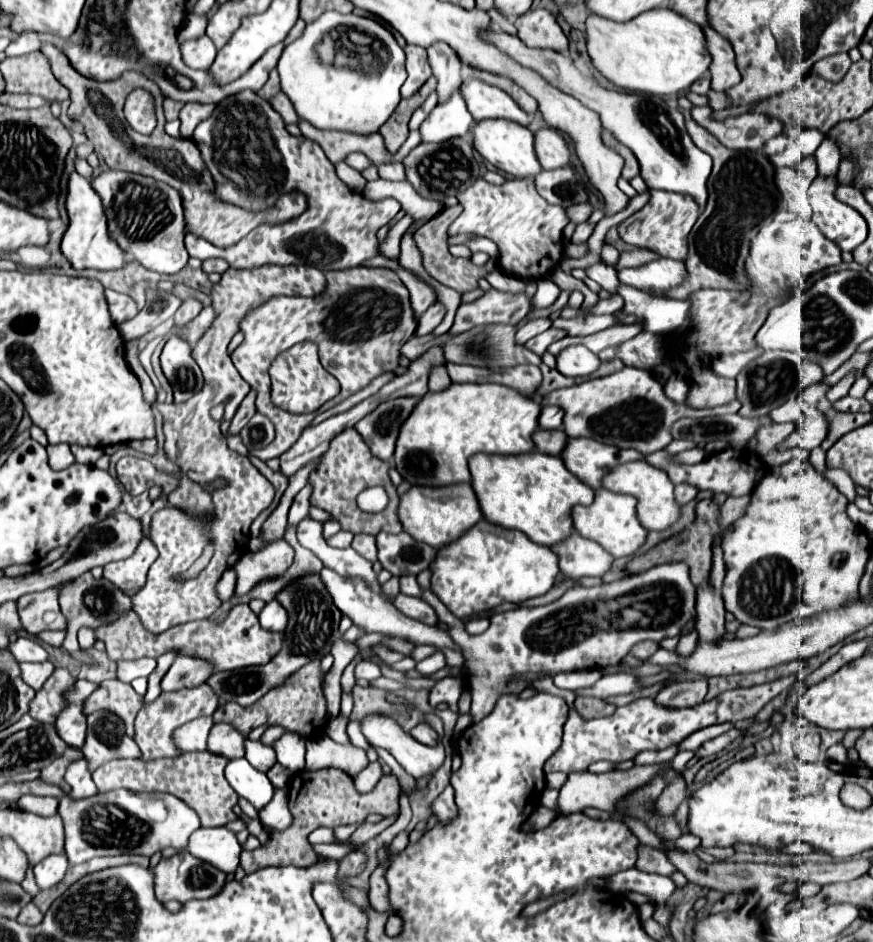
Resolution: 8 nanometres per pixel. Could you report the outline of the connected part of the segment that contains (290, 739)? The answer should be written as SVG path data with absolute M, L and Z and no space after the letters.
M284 734L280 740L274 742L274 750L276 750L276 758L278 762L292 770L292 772L300 772L304 770L304 738L298 734Z

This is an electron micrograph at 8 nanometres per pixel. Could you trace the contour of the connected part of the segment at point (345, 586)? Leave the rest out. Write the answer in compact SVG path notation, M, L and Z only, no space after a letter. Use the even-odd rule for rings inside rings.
M322 568L320 572L334 604L340 608L342 614L346 614L354 626L362 628L366 634L382 634L382 636L388 636L388 638L404 638L416 646L420 644L430 644L430 646L436 646L438 650L442 648L450 648L450 650L456 650L456 652L462 652L462 648L450 638L450 634L438 626L428 626L428 624L422 624L414 618L408 618L404 616L394 604L386 602L382 596L374 594L360 578L342 578L338 576L334 570L330 568Z

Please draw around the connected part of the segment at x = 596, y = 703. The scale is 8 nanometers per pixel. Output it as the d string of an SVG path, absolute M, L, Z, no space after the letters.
M578 696L576 702L574 702L576 710L584 716L584 718L596 718L596 716L610 716L616 706L612 704L606 704L604 700L600 698L590 698L590 696Z

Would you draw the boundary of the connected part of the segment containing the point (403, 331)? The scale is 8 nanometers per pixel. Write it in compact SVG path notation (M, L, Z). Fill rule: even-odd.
M384 268L332 270L326 272L326 290L314 298L278 296L246 312L240 322L244 342L234 350L232 362L240 370L240 376L256 390L258 412L266 414L276 428L274 442L266 448L250 450L250 455L258 456L266 462L284 454L318 414L360 392L376 376L384 372L394 372L398 368L398 348L414 334L414 330L416 320L410 308L408 290L392 270ZM298 342L314 342L318 346L322 366L342 386L336 398L332 398L318 412L312 414L290 414L276 408L270 400L268 370L272 366L272 360Z

